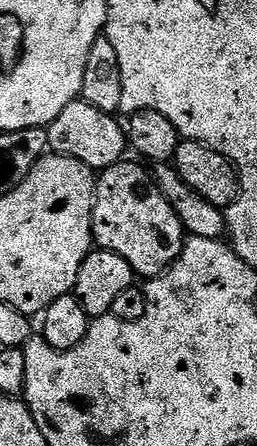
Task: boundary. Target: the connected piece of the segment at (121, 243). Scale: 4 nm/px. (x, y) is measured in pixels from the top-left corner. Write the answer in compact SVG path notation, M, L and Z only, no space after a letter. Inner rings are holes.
M121 162L103 169L96 182L96 205L92 207L92 238L97 249L113 252L126 262L130 262L133 273L137 277L153 278L163 275L169 265L175 263L184 248L186 233L178 214L162 198L162 190L158 190L153 173L143 168L145 165Z

